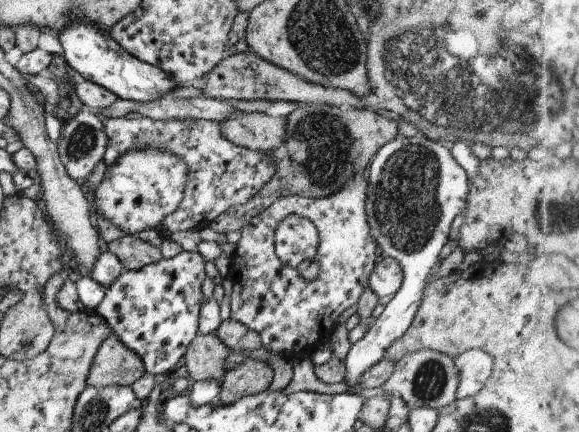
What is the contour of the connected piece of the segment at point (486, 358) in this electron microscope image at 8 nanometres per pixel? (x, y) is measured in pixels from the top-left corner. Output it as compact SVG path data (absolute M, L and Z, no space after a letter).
M467 349L454 359L458 370L459 399L475 396L493 372L493 360L487 352L481 349Z

